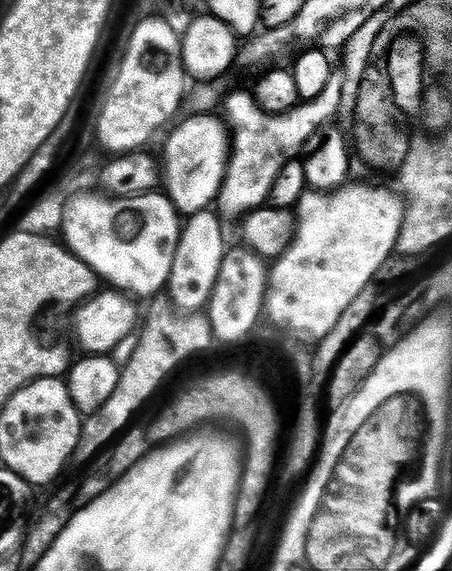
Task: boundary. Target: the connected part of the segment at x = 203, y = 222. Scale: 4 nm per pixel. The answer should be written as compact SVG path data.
M205 210L193 212L183 221L178 250L174 254L174 266L170 270L166 289L166 296L172 299L171 307L177 313L203 313L214 294L226 255L224 228L220 225L219 218L221 219L215 211Z

